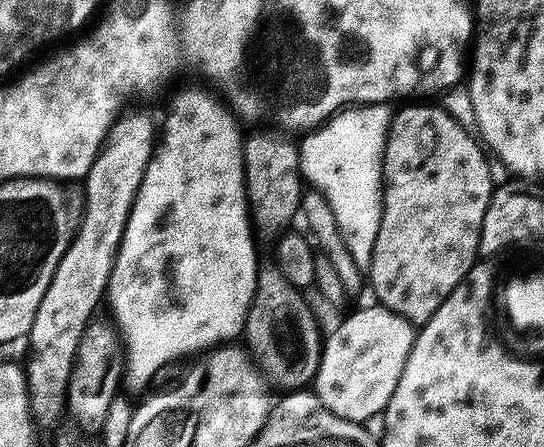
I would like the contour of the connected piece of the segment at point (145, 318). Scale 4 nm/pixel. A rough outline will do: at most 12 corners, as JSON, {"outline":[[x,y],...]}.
{"outline":[[170,111],[108,284],[124,383],[241,336],[244,139]]}

